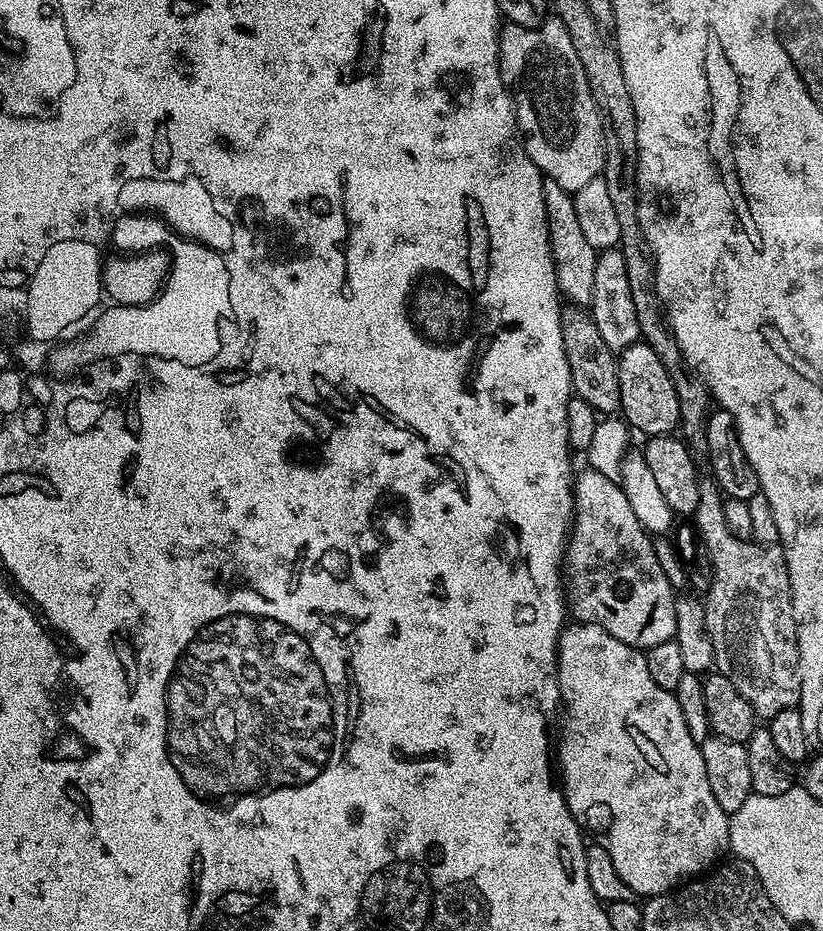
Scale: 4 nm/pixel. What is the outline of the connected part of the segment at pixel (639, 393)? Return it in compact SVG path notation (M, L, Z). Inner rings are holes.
M637 342L619 353L616 369L620 391L620 412L629 429L637 433L644 432L645 437L675 433L680 428L680 403L678 394L674 390L674 382L666 366L662 366L662 358L658 358L658 354L654 354L654 350L650 350L648 344Z

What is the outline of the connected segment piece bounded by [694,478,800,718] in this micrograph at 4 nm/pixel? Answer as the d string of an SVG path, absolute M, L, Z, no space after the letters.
M708 478L700 481L694 527L704 541L712 563L712 585L703 597L703 602L706 626L710 642L714 646L715 671L734 682L738 694L742 694L742 698L750 702L757 717L771 718L782 710L797 707L800 702L800 655L796 615L792 613L792 591L783 548L779 544L757 544L752 540L734 538L734 534L726 530L722 493Z

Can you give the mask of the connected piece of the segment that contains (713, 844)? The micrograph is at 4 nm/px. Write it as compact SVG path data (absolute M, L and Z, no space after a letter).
M572 622L560 631L560 641L556 647L556 673L562 701L562 725L564 724L564 737L560 740L560 756L558 752L558 776L562 781L570 814L580 823L581 829L585 833L593 832L596 835L593 837L598 838L598 843L610 854L610 862L614 862L618 878L622 878L622 882L626 882L626 886L630 886L630 890L637 897L660 896L707 873L721 859L720 851L729 847L730 816L722 810L722 806L718 806L718 798L714 798L714 790L710 790L710 778L706 778L706 762L702 762L700 744L694 738L690 738L690 730L686 730L686 718L682 718L682 706L678 706L675 692L662 690L662 686L654 682L650 674L648 657L641 649L626 642L618 642L614 634L606 634L606 630L602 630L602 626L597 624Z

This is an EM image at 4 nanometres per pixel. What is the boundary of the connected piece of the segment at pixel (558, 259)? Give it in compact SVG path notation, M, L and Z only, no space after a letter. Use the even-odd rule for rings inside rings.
M545 179L544 201L548 215L548 245L554 258L554 274L560 287L560 295L569 305L591 305L594 294L594 266L598 250L590 246L590 241L582 235L582 225L578 222L578 210L573 193L562 190L558 182Z

